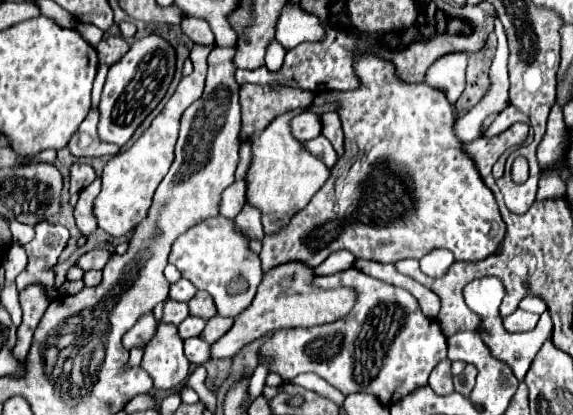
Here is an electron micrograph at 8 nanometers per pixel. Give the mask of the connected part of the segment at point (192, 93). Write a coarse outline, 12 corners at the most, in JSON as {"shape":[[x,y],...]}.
{"shape":[[192,47],[162,113],[114,155],[94,201],[98,227],[130,233],[172,165],[180,117],[202,95],[206,57]]}

